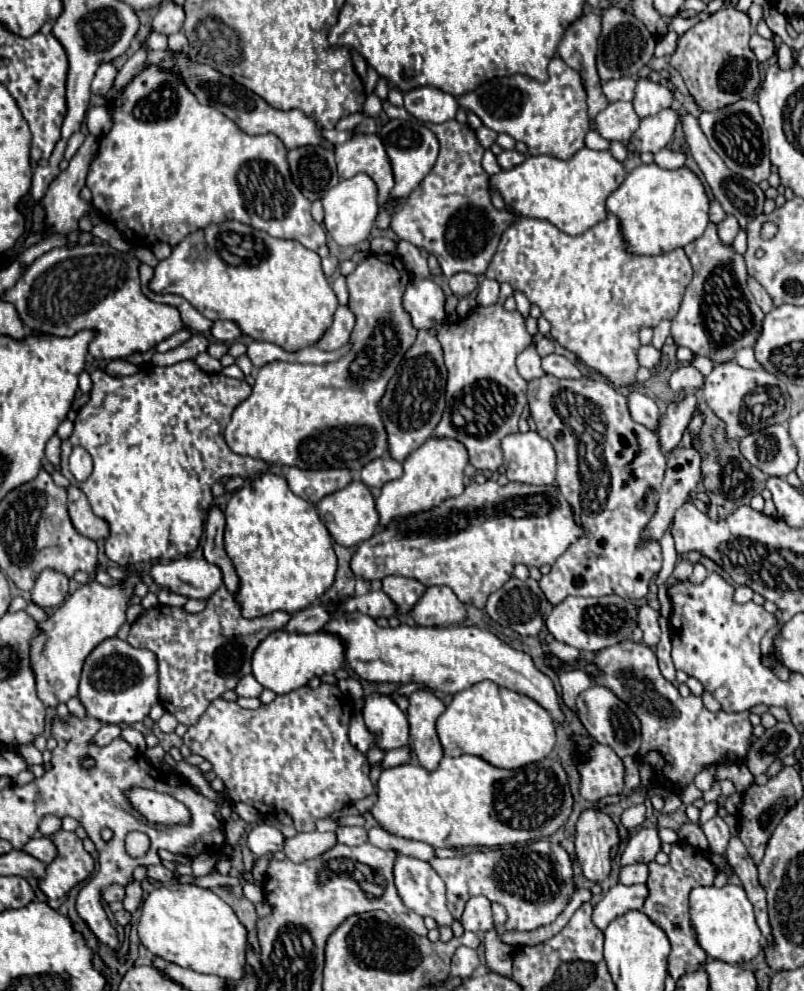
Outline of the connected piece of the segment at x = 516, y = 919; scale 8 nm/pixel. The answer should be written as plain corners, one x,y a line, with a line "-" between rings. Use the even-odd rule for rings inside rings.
546,839
450,859
434,857
428,863
446,883
448,909
456,921
460,921
464,905
472,895
486,895
492,903
500,903
508,911
508,929
532,931
552,923
566,909
574,893
570,855
564,847

